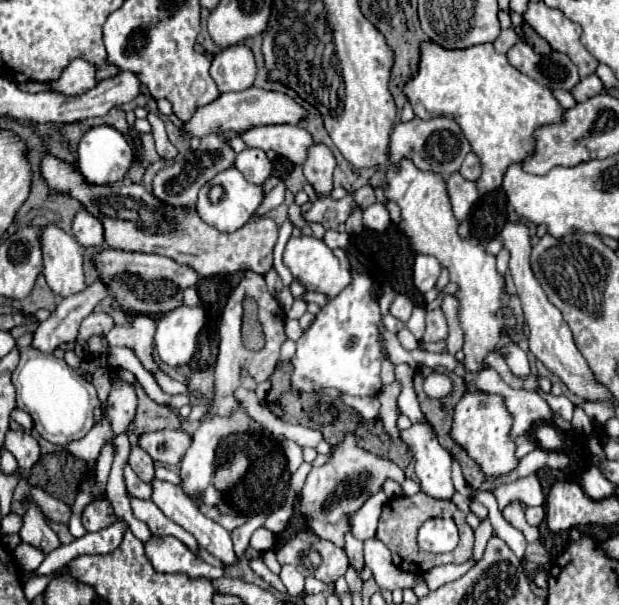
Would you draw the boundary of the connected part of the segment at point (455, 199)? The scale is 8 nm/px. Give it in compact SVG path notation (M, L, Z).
M452 173L448 177L446 185L448 185L448 195L450 195L450 203L452 203L454 215L456 215L458 221L464 221L464 223L460 223L462 227L458 229L458 233L462 237L468 237L470 234L468 216L473 208L472 205L478 201L480 193L478 193L474 181L466 181L460 173Z

